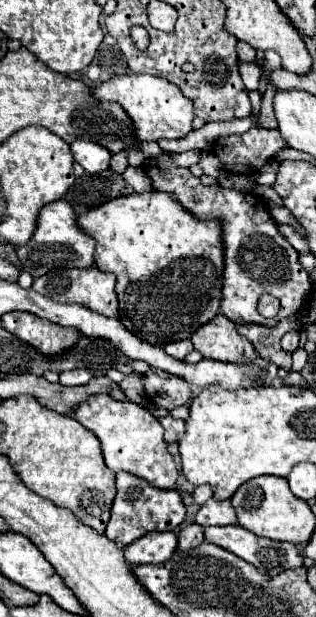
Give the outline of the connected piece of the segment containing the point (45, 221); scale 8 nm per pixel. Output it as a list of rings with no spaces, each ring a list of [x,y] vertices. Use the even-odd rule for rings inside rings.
[[[60,199],[60,201],[52,201],[40,211],[36,233],[32,235],[30,243],[26,243],[24,247],[18,247],[16,253],[18,253],[18,259],[22,261],[22,269],[28,271],[32,277],[40,277],[50,273],[52,269],[94,267],[94,249],[96,249],[96,239],[78,227],[72,205]]]

